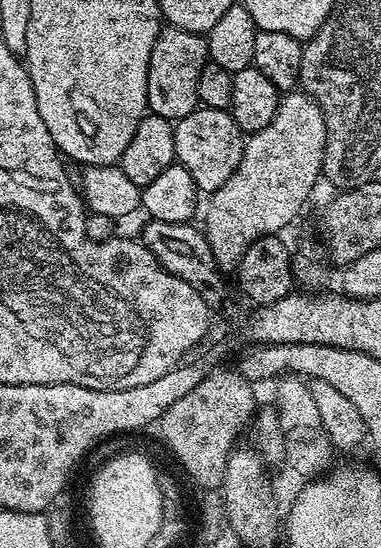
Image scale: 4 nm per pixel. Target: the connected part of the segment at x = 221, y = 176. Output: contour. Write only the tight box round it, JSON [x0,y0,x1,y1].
[174,106,245,194]

